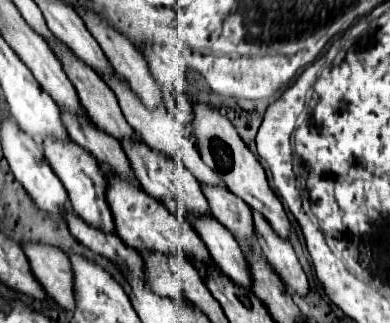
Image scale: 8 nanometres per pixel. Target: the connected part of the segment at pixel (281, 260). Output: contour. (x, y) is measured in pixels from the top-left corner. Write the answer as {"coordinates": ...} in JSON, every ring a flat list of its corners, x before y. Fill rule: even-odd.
{"coordinates":[[253,212,253,228,257,228,257,244,261,244,265,258,281,276,285,286,291,288,293,294,307,294,309,282,291,244,281,240,277,232,269,228,269,222,265,220,265,216,257,216,257,212]]}

